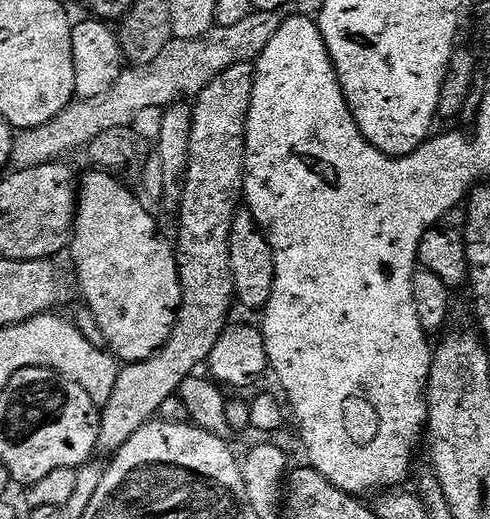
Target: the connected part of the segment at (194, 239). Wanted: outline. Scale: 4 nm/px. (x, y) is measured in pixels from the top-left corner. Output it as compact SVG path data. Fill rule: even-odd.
M241 63L240 65L232 65L232 69L224 69L224 73L220 73L220 77L216 77L216 81L209 83L192 103L192 133L190 134L190 156L188 157L188 165L186 166L186 183L182 187L182 197L176 212L178 218L178 243L176 242L176 254L178 256L178 276L182 282L182 306L178 308L178 319L174 323L174 331L170 335L170 340L166 346L161 347L152 357L148 357L139 363L125 364L119 370L116 377L116 385L112 389L112 395L108 397L108 401L104 404L100 411L98 421L98 445L99 452L107 451L113 453L119 451L121 447L128 441L128 437L132 437L132 433L136 433L145 423L151 422L155 418L154 415L170 398L174 399L179 394L181 383L188 377L193 376L198 366L205 364L209 360L212 349L216 345L216 341L222 336L223 331L228 326L226 318L230 315L230 302L235 302L234 294L234 278L232 277L232 269L230 268L230 246L228 245L228 237L232 231L232 221L234 216L240 210L240 204L244 199L244 184L246 181L246 118L248 117L248 109L252 101L252 89L254 88L254 63Z

